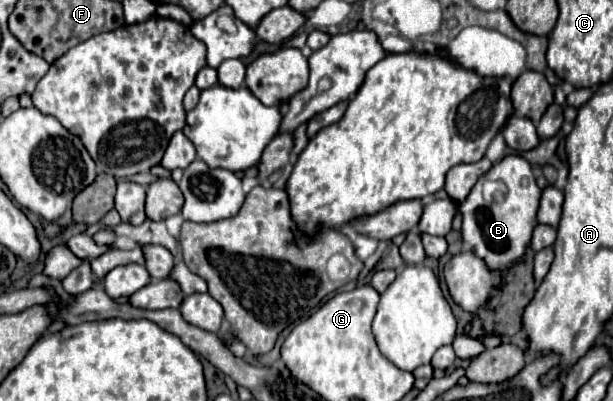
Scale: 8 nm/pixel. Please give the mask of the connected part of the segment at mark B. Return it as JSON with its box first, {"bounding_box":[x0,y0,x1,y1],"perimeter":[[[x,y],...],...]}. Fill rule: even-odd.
{"bounding_box":[459,154,541,270],"perimeter":[[[507,154],[491,166],[473,186],[471,194],[459,204],[463,216],[463,242],[473,244],[473,252],[487,262],[491,270],[505,270],[509,264],[519,262],[525,248],[531,242],[531,232],[537,226],[541,190],[535,182],[535,174],[529,162],[519,154]],[[485,178],[497,178],[507,186],[507,192],[495,192],[493,202],[487,202],[481,194]]]}

